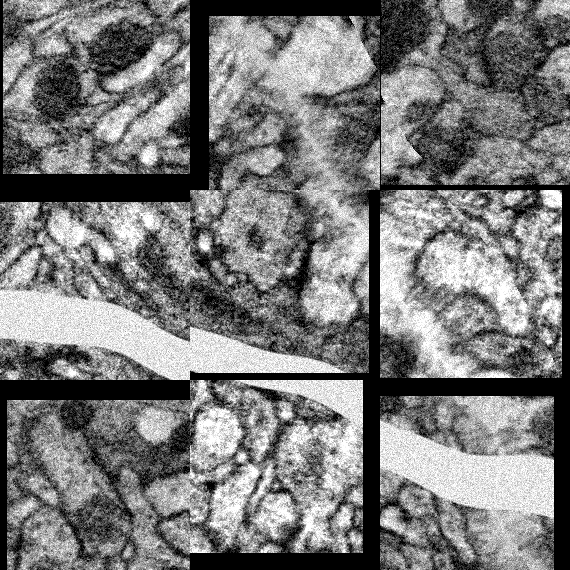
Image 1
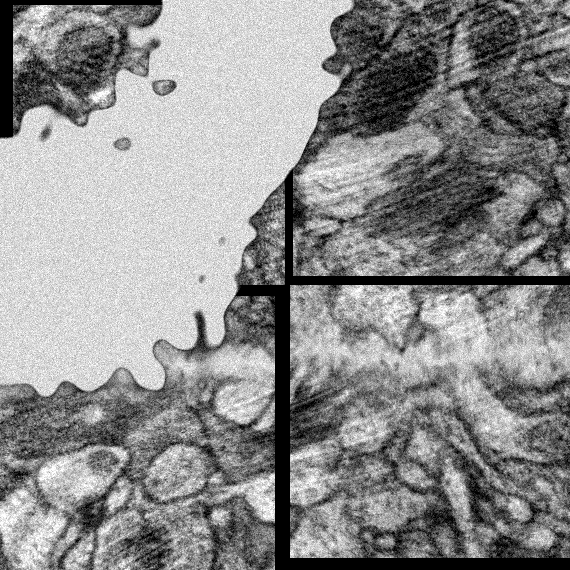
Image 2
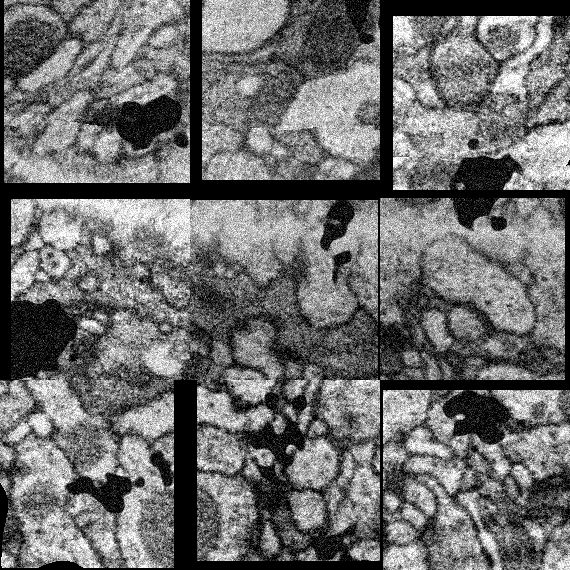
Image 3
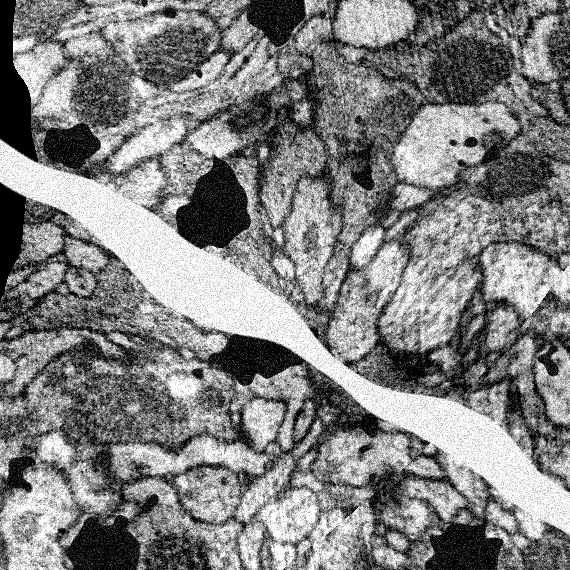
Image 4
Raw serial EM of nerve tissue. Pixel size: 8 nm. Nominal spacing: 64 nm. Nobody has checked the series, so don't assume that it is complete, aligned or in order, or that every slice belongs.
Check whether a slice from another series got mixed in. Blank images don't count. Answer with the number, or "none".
none

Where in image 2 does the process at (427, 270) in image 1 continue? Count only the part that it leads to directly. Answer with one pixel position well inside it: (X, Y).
(458, 320)

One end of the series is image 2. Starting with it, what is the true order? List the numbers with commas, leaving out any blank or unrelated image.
2, 4, 3, 1

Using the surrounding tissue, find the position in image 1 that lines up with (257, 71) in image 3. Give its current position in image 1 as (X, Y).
(339, 112)

